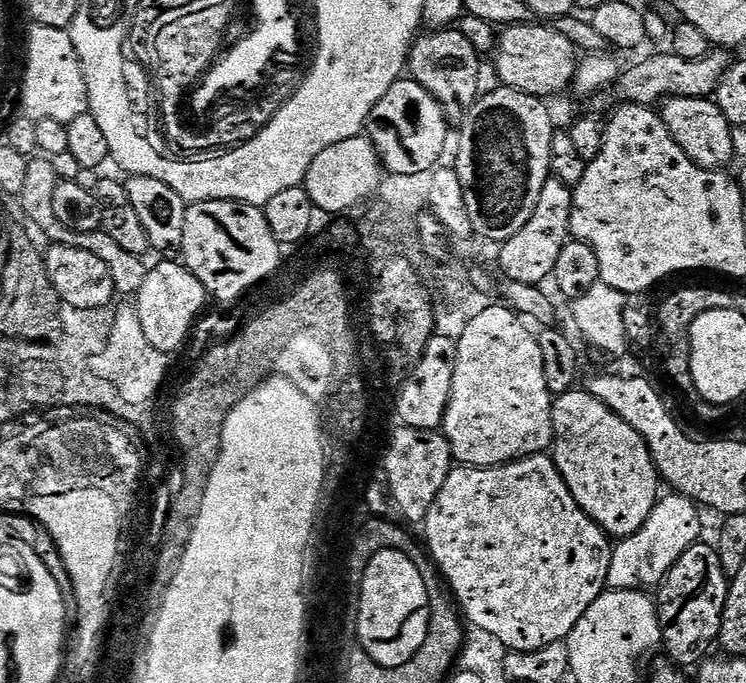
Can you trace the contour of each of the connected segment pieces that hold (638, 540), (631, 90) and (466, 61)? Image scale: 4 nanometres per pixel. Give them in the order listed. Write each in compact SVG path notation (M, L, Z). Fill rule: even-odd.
M661 495L644 525L633 536L623 537L613 547L607 587L612 590L632 591L659 589L678 558L682 558L682 554L690 550L690 546L701 543L699 511L701 509L696 501L689 496Z
M724 50L709 51L701 60L687 60L675 54L652 56L633 68L628 67L621 73L614 85L614 91L626 104L643 104L656 106L669 96L702 96L711 97L720 84L721 78L730 67L729 53ZM657 103L657 104L656 104Z
M455 27L443 30L428 30L413 43L408 57L407 71L411 79L417 80L445 109L467 110L481 95L480 56L472 45L472 40L464 32L456 32Z

